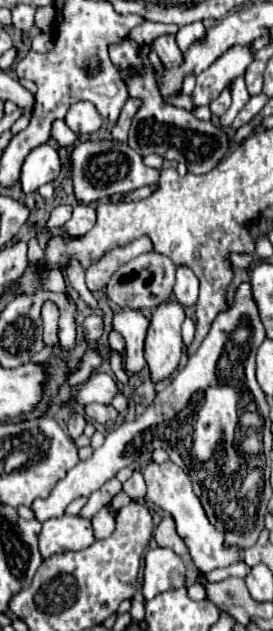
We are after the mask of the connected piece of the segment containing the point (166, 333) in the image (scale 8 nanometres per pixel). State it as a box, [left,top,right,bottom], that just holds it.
[145,301,185,381]

